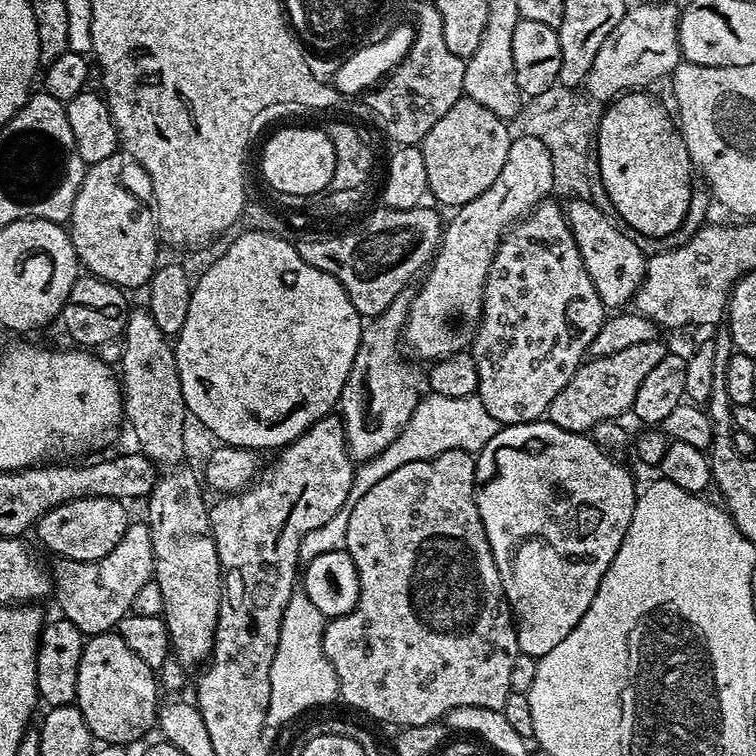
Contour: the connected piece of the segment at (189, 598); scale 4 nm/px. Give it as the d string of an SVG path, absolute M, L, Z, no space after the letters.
M140 306L133 307L128 313L122 343L124 349L118 365L118 376L122 381L127 423L132 423L132 432L140 443L139 451L148 456L158 469L172 468L168 473L165 471L158 476L156 485L146 497L146 523L152 535L154 579L162 589L163 617L166 630L170 630L172 653L176 655L178 662L182 662L184 668L196 670L212 655L220 613L220 595L224 593L224 572L220 568L218 546L212 537L208 517L210 504L209 501L204 501L205 489L202 487L201 477L197 473L195 476L190 469L180 465L184 460L184 416L186 420L188 407L182 398L182 382L178 378L176 354L169 337L165 336L162 330L158 330L158 322L154 322L147 307Z

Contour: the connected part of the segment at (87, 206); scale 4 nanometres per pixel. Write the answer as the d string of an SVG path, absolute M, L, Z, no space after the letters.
M117 154L85 167L82 186L74 198L70 235L77 261L85 264L91 275L125 290L143 289L158 267L158 225L153 209L124 185L123 159Z

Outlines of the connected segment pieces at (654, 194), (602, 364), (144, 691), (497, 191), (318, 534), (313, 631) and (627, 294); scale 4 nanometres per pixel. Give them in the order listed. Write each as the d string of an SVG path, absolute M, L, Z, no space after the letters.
M644 90L625 92L603 109L600 128L596 132L596 152L602 182L614 202L617 217L632 232L648 236L668 236L672 231L678 230L682 218L686 218L686 206L690 206L692 193L694 165L677 121L670 112L668 117L667 110L654 97L647 96L648 94Z
M657 338L650 342L641 342L639 346L626 346L626 350L618 350L618 354L585 359L574 378L570 378L566 386L562 386L558 398L550 402L546 419L562 430L588 434L594 426L598 426L598 422L616 422L623 412L631 413L638 386L642 386L646 374L650 374L650 370L654 370L654 366L658 366L658 362L662 362L662 358L670 354L670 348L662 340Z
M103 632L85 639L82 662L78 666L75 707L86 718L86 726L101 745L131 746L135 740L142 739L151 728L153 731L157 727L161 703L157 673L122 642L119 634Z
M517 135L513 139L510 151L506 154L506 162L498 178L494 178L494 186L474 202L466 202L455 209L452 216L447 217L442 228L440 249L432 257L432 263L423 277L424 285L412 296L412 305L408 311L408 321L404 327L403 343L407 351L420 360L435 362L442 358L450 358L454 354L465 351L476 336L476 326L484 309L484 287L492 269L492 259L498 250L500 241L513 226L520 223L537 204L549 199L548 191L554 188L554 166L550 162L550 150L538 138Z
M435 394L421 395L418 406L414 414L410 414L410 422L406 422L402 434L398 434L398 438L394 438L394 442L390 442L390 446L386 446L382 454L363 461L353 471L350 494L342 510L338 510L338 514L334 514L334 518L330 518L326 526L318 526L318 530L310 530L310 534L302 538L301 561L307 562L318 558L318 554L326 554L330 550L344 548L346 522L350 522L350 510L354 502L358 502L358 498L368 493L377 482L382 482L386 474L394 474L394 470L398 470L398 466L406 466L406 462L429 460L438 454L446 454L446 450L462 450L479 454L486 446L486 442L490 442L490 438L494 438L494 434L499 432L501 427L499 422L490 418L486 406L482 406L480 397L475 394L466 398L442 398Z
M303 590L293 592L286 606L286 614L282 614L282 626L278 634L278 650L274 650L274 666L270 666L270 706L268 707L269 725L284 724L311 708L320 708L328 704L339 693L338 678L334 674L334 666L324 657L324 626L326 618L314 602Z
M572 198L567 203L568 225L574 234L574 242L578 242L586 274L590 274L594 290L598 290L598 298L602 298L608 310L620 310L631 305L636 299L640 283L644 281L645 252L635 245L631 235L615 219L602 214L592 201Z

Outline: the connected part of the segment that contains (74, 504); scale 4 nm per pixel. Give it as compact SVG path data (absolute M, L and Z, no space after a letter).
M82 497L50 509L36 521L34 533L57 557L66 560L94 560L106 558L122 538L130 523L123 503L112 497Z

